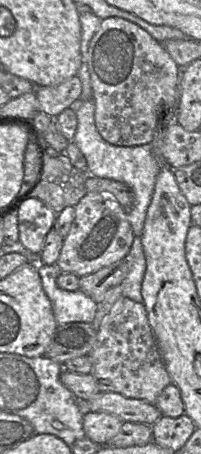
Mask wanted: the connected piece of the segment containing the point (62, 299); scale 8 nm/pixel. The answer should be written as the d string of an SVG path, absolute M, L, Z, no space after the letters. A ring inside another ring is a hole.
M38 264L37 272L41 278L42 287L49 298L54 314L54 318L58 325L70 322L91 323L97 311L97 303L81 290L67 291L61 289L56 284L57 277L62 273L57 264Z

